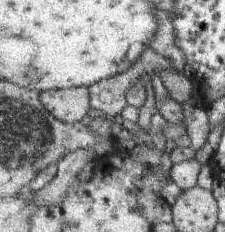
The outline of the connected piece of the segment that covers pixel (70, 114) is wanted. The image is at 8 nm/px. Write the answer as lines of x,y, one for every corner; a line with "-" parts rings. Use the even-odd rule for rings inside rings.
87,86
41,91
40,98
44,106
65,123
80,122
91,108
91,91

